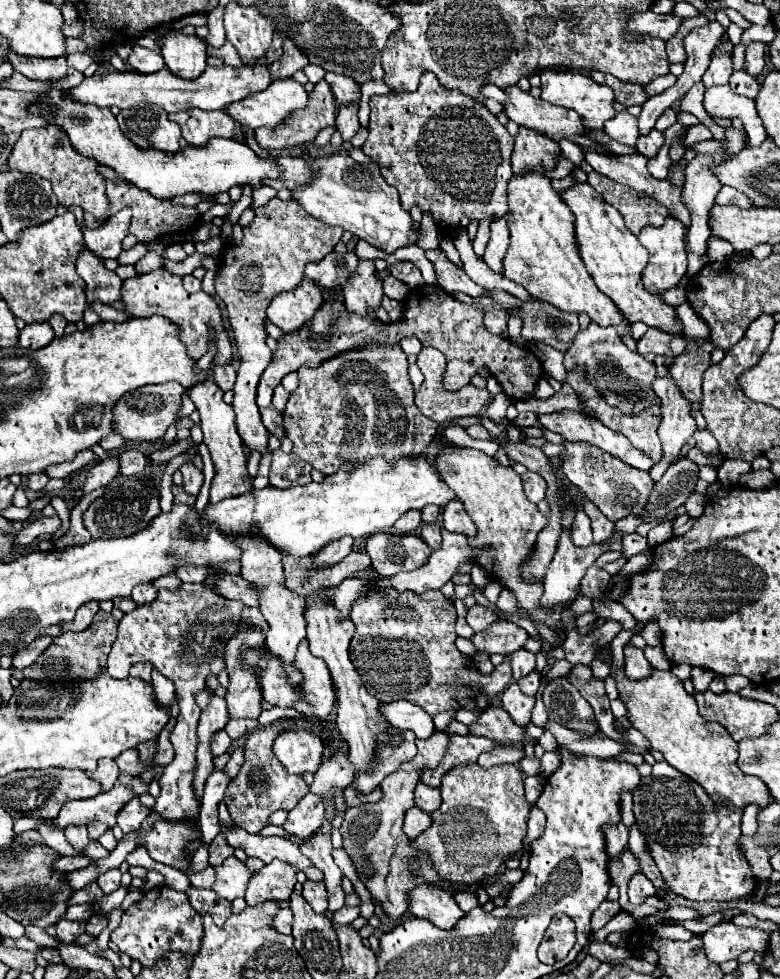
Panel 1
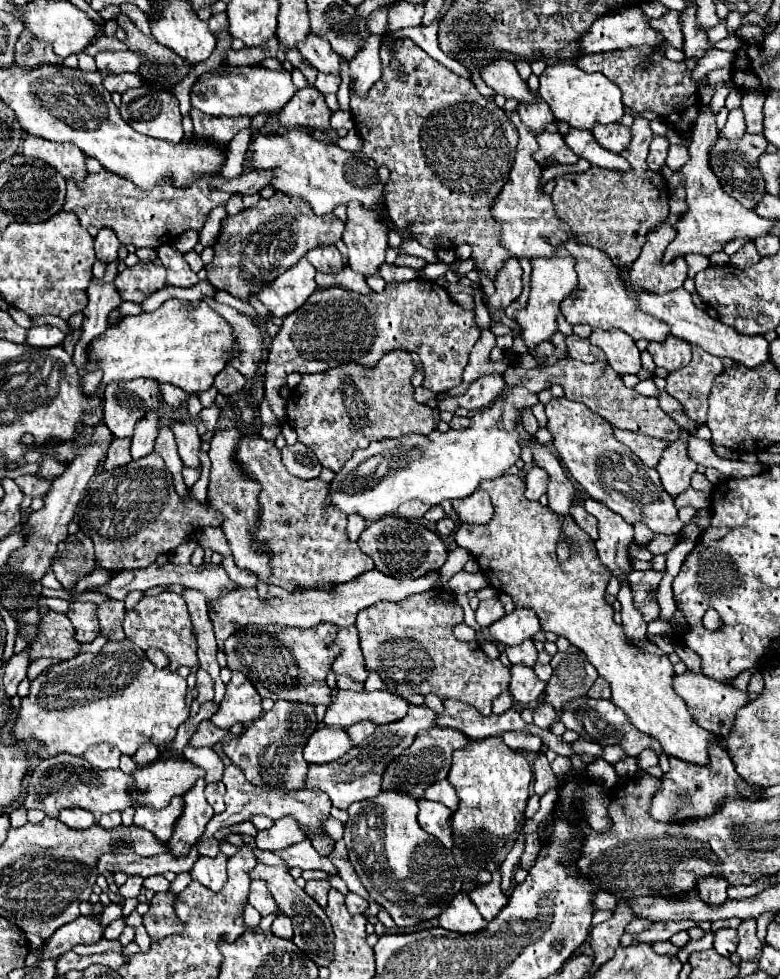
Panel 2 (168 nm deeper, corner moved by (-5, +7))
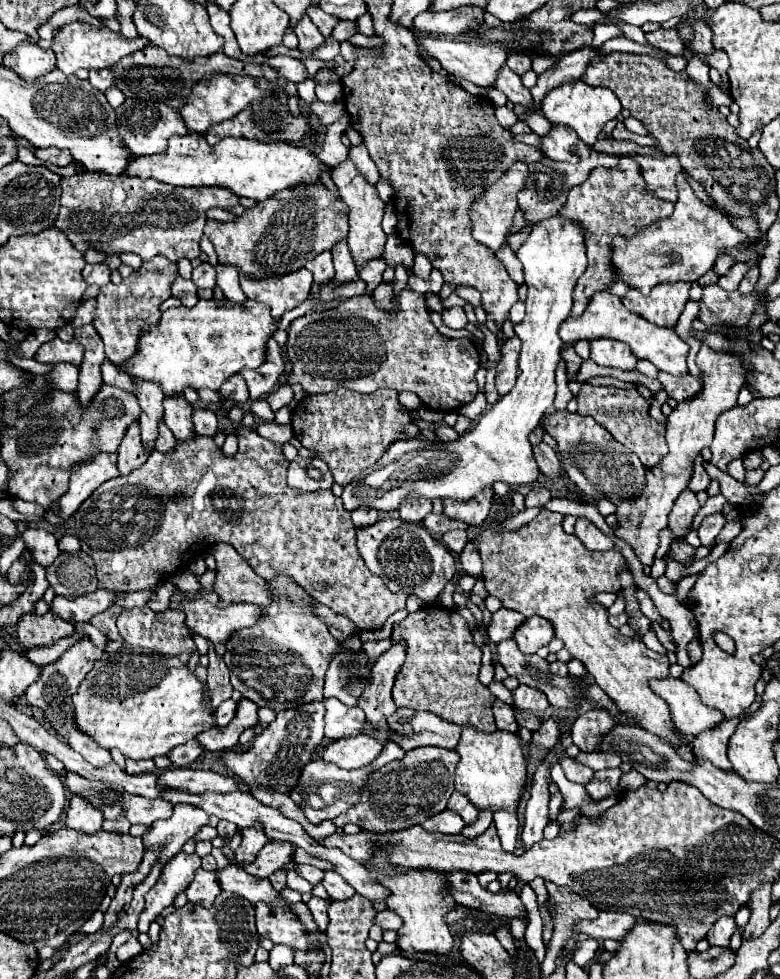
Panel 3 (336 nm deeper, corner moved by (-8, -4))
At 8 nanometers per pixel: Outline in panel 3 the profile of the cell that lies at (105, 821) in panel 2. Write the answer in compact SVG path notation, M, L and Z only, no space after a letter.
M104 820L102 830L106 830L106 832L116 832L116 834L128 834L130 822L128 822L128 820Z

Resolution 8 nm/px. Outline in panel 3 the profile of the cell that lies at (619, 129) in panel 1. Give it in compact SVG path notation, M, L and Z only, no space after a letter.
M576 142L574 152L580 154L580 166L572 166L572 164L560 164L554 162L550 158L542 158L540 162L536 162L536 166L530 166L530 174L528 174L528 182L524 192L520 192L520 208L526 210L526 224L534 224L546 218L552 218L560 206L566 202L566 194L572 186L584 182L590 174L590 170L598 168L598 166L616 166L616 162L620 162L618 154L606 154L606 152L596 152L594 148L590 148L584 142Z

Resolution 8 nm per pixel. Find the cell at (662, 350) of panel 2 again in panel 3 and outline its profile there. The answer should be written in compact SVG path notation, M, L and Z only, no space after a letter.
M658 372L658 380L662 382L662 388L668 392L668 396L678 400L678 402L692 398L692 394L696 394L702 386L702 382L698 378L694 378L692 374L672 376L672 374L666 374L666 372Z

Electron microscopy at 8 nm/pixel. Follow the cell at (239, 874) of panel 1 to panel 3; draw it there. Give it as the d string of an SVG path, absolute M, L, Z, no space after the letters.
M196 870L196 876L192 884L186 888L186 896L190 902L196 902L204 908L210 908L214 904L214 898L222 892L216 870Z

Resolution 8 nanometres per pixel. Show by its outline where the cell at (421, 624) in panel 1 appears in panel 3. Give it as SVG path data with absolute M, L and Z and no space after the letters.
M438 604L424 606L418 612L408 614L400 624L396 624L390 638L392 638L392 644L400 644L400 642L406 644L406 662L400 666L392 688L392 698L398 708L408 706L414 710L428 710L448 722L456 722L460 726L472 726L482 732L496 730L494 716L492 716L492 704L496 702L496 696L488 690L488 686L484 686L478 680L482 650L474 644L466 620L456 610L446 610Z

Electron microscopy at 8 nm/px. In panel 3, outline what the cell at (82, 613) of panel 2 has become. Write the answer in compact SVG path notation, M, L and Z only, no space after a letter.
M82 636L70 650L66 650L56 662L52 664L46 664L40 668L40 676L34 684L28 686L26 690L26 702L30 706L38 706L44 710L44 716L48 720L48 724L76 750L80 752L92 766L96 768L102 768L106 764L112 764L112 756L108 750L96 746L96 742L92 742L92 738L88 738L86 734L80 734L76 730L76 726L72 726L72 700L70 696L78 690L78 684L82 682L82 678L92 670L94 662L98 658L102 658L102 648L98 648L88 636Z

